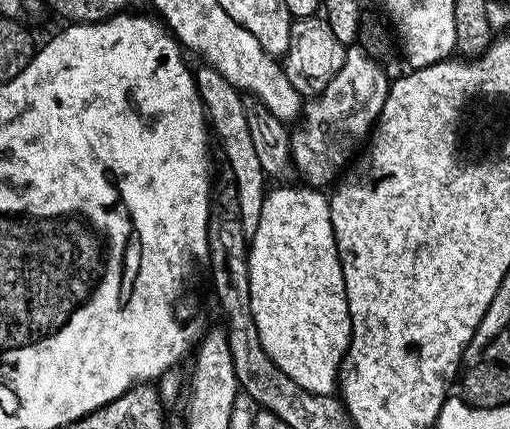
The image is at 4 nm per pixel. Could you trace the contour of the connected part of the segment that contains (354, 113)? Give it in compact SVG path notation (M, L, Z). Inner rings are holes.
M350 45L346 49L344 64L335 74L335 78L328 83L320 95L304 105L301 116L301 122L304 122L303 131L295 130L291 136L294 169L298 174L300 172L310 187L328 187L325 185L329 183L332 185L344 173L348 164L356 157L355 152L362 149L378 117L381 116L390 83L383 67L375 63L360 45Z

